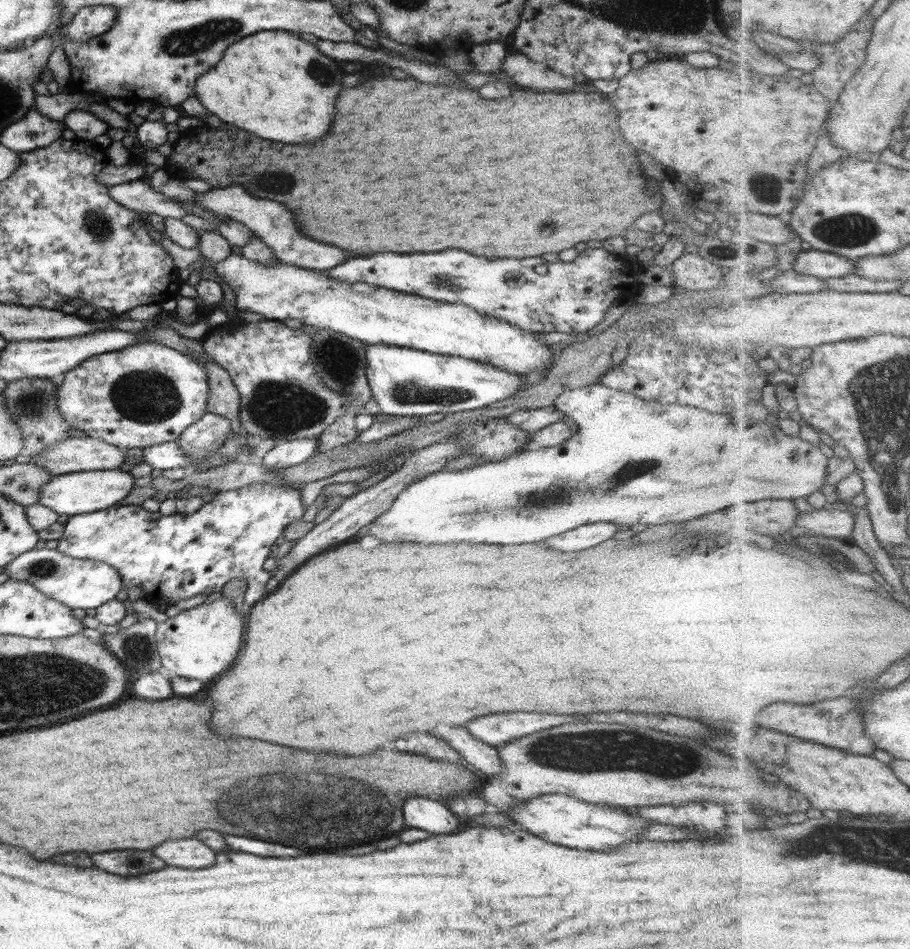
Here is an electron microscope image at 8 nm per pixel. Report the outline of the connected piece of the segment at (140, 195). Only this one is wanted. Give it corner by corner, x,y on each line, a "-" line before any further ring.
141,180
126,181
116,186
110,186
110,198
126,208
137,213
160,215
164,218
180,219
186,214
184,204
166,198
162,192
155,191
152,186

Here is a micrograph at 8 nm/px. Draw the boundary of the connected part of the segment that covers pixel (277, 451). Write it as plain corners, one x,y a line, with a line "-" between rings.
308,437
278,442
261,463
268,470
285,469
306,462
318,452
318,438

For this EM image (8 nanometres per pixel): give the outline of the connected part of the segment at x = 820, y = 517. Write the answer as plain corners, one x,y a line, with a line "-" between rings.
818,509
801,513
798,526
828,538
852,541
857,528
857,516
850,511

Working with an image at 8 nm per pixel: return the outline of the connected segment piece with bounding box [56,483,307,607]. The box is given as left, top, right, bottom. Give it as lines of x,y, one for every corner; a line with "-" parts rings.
252,483
239,489
218,491
212,501
192,514
163,517
160,512
148,512
142,505
131,504
70,516
56,550
70,558
109,564
120,574
126,590
141,586
143,598
156,607
161,602
168,601
171,606
197,594
221,591
230,580
243,580
247,584
246,603
252,606
266,596
265,587
271,580
271,574
263,570
270,547
283,536
288,525
302,520
306,511
298,489

